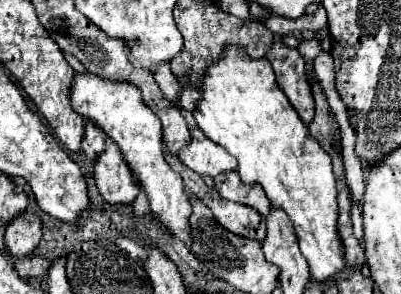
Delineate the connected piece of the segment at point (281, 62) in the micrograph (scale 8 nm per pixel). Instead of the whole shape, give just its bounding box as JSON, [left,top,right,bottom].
[267,35,315,125]

